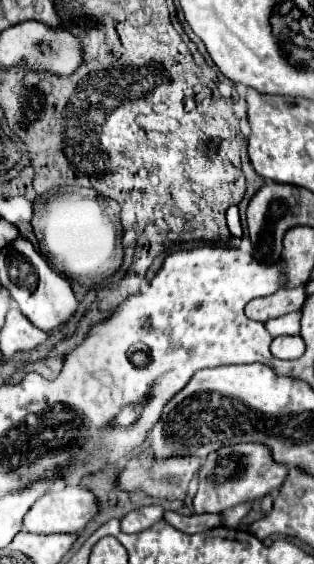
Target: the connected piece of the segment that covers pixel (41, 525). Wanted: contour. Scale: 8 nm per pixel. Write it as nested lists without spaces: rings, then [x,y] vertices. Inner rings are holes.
[[[65,485],[59,491],[49,491],[35,501],[23,519],[23,527],[29,533],[49,535],[49,533],[79,533],[87,521],[97,513],[97,503],[93,493],[81,485]]]

